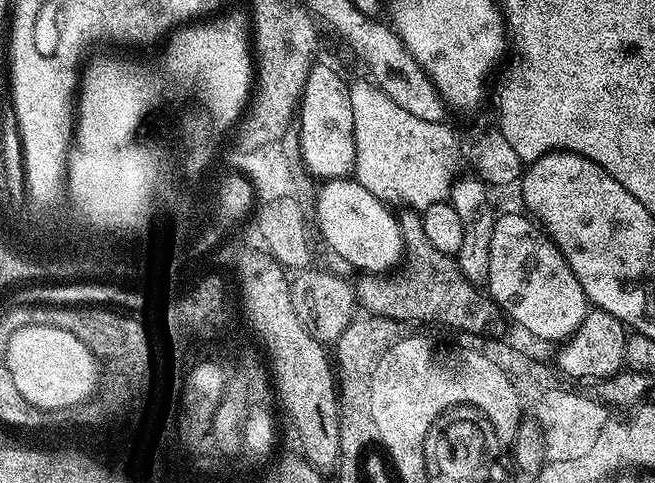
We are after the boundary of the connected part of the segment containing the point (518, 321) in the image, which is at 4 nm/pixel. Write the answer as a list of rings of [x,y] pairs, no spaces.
[[[501,213],[494,221],[486,291],[513,325],[526,327],[549,342],[567,342],[589,314],[588,296],[552,237],[531,217],[522,214]]]

